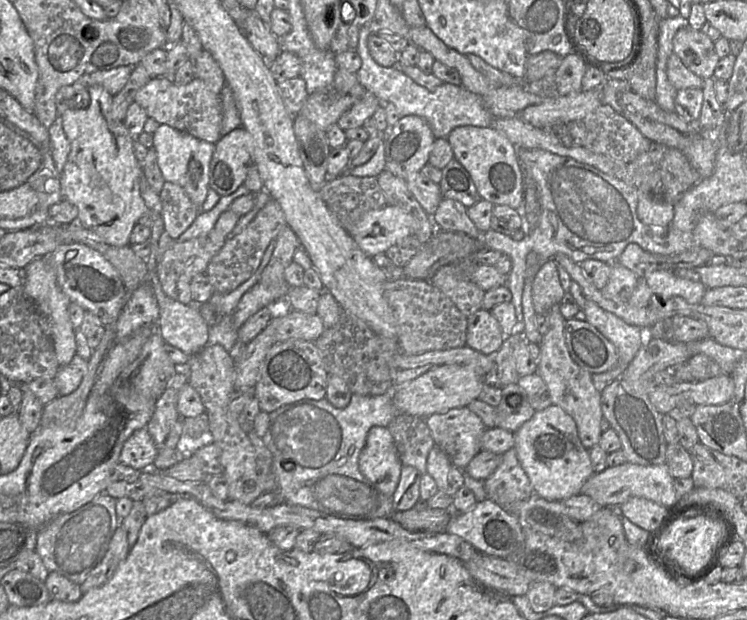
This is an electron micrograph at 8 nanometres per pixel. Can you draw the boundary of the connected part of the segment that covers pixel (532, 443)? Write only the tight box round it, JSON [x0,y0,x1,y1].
[514,404,595,501]

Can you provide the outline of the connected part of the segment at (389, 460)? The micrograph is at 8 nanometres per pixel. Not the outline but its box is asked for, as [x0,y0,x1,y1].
[358,427,402,496]

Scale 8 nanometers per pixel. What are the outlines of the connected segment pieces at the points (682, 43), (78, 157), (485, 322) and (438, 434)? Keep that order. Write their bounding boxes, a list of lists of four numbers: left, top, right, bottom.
[[673,26,720,78],[60,86,149,247],[466,308,505,356],[424,406,486,469]]

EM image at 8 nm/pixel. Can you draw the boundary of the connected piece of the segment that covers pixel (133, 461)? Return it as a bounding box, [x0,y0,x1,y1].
[119,427,157,470]

